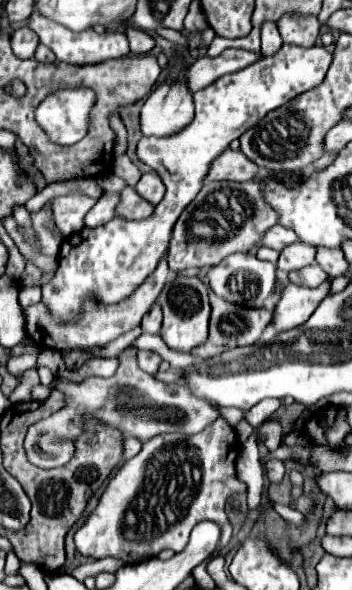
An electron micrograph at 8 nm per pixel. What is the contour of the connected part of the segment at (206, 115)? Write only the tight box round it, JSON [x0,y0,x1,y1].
[42,43,332,321]

